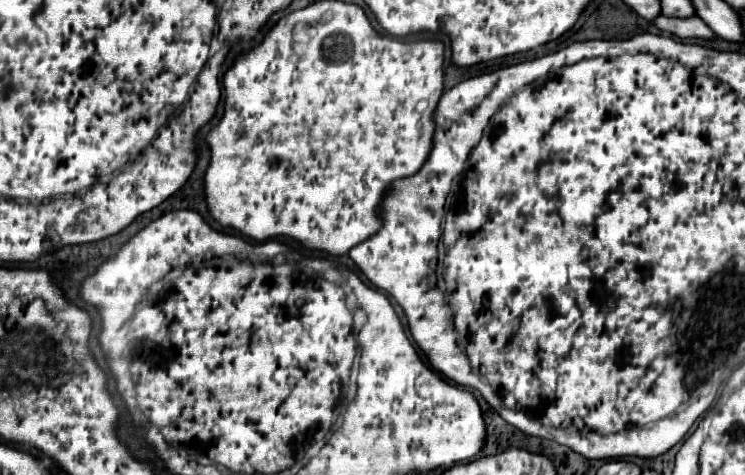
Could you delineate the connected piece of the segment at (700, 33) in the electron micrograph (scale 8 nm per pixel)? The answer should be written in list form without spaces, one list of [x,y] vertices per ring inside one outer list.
[[[657,16],[653,24],[669,34],[675,34],[679,38],[705,38],[711,40],[715,34],[703,24],[701,18],[667,18],[667,16]]]

